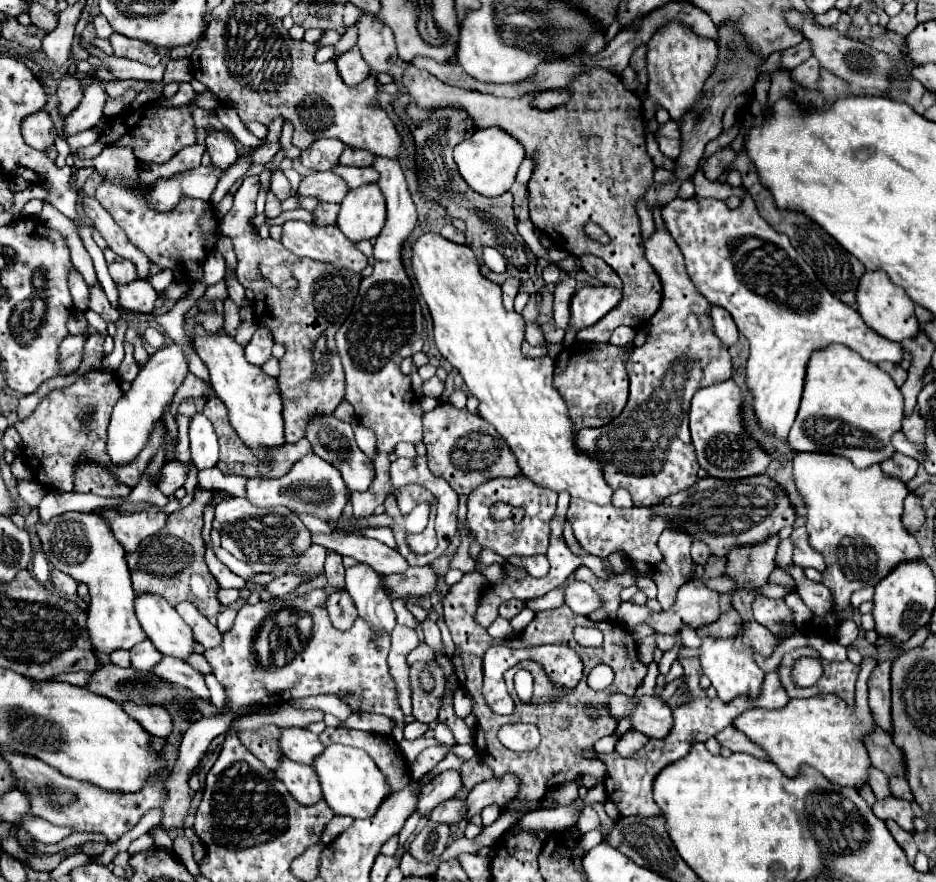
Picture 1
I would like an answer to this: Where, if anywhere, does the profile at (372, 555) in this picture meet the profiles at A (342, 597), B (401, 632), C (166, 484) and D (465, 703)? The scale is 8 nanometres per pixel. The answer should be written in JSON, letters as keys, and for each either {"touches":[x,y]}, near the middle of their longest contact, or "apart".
{"A":"apart","B":"apart","C":"apart","D":"apart"}

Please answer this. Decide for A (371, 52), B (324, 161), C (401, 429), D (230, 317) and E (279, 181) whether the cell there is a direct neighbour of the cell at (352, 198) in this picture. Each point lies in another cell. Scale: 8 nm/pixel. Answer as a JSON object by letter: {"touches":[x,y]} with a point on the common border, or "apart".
{"A":"apart","B":"apart","C":{"touches":[385,208]},"D":"apart","E":"apart"}

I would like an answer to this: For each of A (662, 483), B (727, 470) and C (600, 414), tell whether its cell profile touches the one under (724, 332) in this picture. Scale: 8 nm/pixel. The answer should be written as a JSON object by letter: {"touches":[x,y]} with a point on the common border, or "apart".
{"A":{"touches":[714,331]},"B":"apart","C":"apart"}

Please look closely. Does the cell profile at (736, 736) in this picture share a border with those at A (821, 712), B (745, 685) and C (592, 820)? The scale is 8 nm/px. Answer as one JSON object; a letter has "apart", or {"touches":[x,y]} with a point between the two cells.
{"A":{"touches":[751,740]},"B":"apart","C":"apart"}

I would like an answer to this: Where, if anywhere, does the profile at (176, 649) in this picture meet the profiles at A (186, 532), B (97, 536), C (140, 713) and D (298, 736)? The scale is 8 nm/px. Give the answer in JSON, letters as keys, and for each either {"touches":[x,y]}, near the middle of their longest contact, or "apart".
{"A":{"touches":[151,593]},"B":{"touches":[137,618]},"C":"apart","D":"apart"}

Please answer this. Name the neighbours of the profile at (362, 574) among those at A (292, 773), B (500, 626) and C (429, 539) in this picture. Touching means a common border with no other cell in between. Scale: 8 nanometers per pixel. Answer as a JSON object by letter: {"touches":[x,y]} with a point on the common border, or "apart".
{"A":"apart","B":"apart","C":"apart"}

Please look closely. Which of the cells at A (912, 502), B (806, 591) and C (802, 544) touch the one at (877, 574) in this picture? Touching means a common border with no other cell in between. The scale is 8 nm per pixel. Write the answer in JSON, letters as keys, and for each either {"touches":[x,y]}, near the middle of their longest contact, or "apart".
{"A":{"touches":[902,517]},"B":{"touches":[832,601]},"C":{"touches":[814,549]}}

